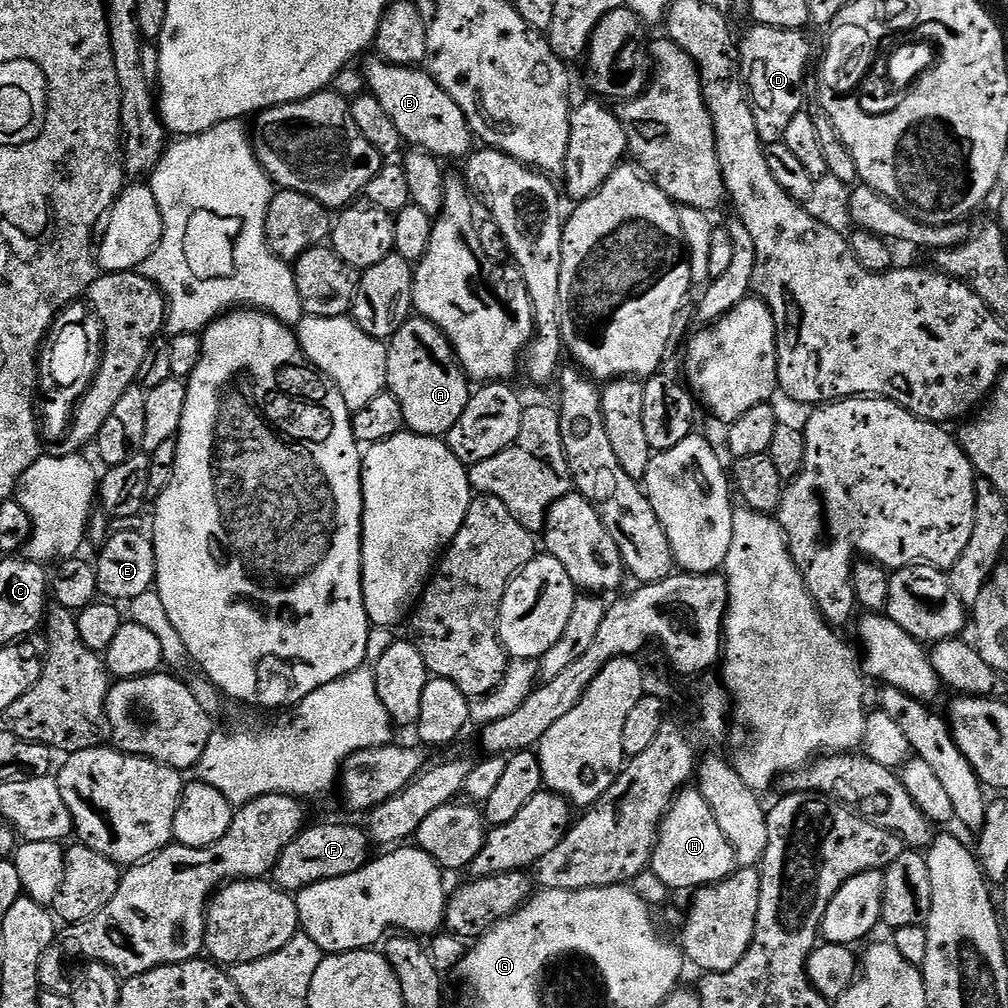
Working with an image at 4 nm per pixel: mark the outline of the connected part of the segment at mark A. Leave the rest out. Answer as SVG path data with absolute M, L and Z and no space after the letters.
M413 315L392 335L388 344L387 391L398 398L407 431L417 436L444 438L454 422L462 418L462 410L466 410L470 381L446 334L423 316Z

